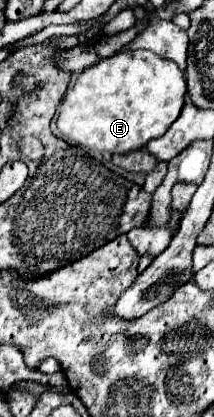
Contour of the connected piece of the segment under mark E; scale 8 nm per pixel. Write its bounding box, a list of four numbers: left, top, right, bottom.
[57,50,185,154]

